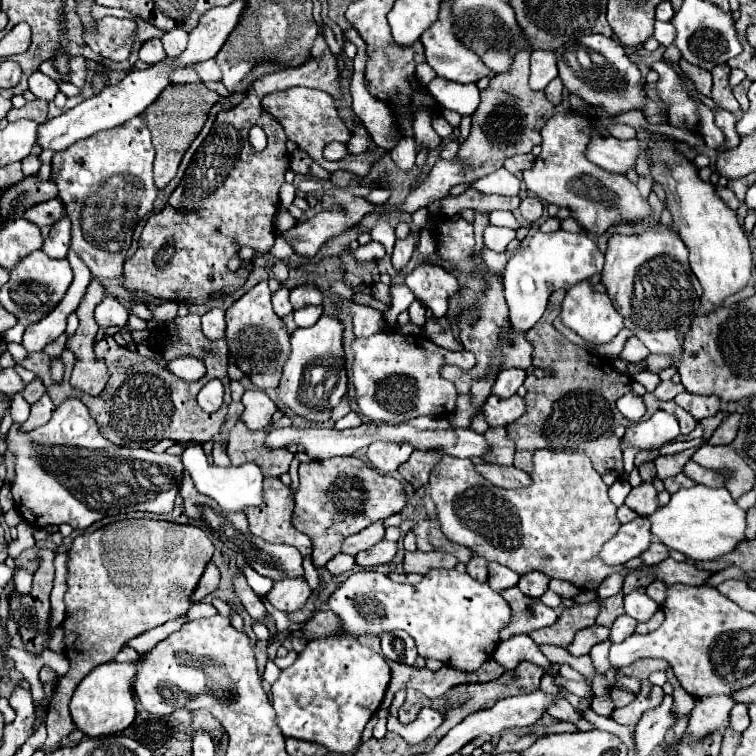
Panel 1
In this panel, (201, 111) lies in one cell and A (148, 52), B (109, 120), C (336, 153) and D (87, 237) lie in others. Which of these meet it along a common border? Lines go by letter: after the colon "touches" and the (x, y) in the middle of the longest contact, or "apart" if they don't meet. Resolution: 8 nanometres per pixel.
A: apart
B: touches (154, 99)
C: apart
D: touches (154, 153)

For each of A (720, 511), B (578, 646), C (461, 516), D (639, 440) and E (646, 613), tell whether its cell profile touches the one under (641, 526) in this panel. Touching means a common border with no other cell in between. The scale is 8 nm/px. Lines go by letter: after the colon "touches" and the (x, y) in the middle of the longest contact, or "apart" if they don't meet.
A: touches (650, 527)
B: apart
C: touches (601, 548)
D: apart
E: apart

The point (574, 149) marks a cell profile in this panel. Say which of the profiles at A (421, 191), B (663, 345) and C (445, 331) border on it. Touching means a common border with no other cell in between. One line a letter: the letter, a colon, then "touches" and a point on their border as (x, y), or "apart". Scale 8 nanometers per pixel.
A: touches (543, 126)
B: apart
C: apart

